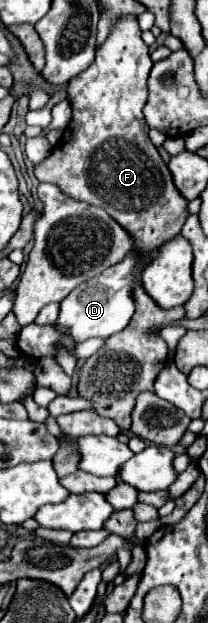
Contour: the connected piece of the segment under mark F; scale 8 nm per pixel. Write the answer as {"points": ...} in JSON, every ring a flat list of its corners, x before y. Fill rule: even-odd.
{"points":[[123,17,107,41,97,49,95,63,69,81,67,99,73,107,73,119,51,155,35,167,35,177,39,181,57,185,75,201,85,201,105,209,133,237,133,251,137,255,141,253,143,259,147,259,163,241,175,237,187,217,187,201,183,201,175,185,171,185,171,173,167,173,157,147,147,135,149,127,143,117,143,105,147,103,147,75,151,67,153,61,149,57,149,47,141,39,141,29,135,17]]}

